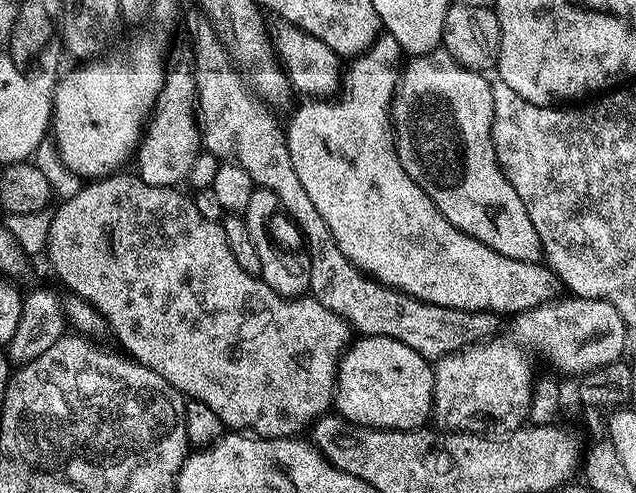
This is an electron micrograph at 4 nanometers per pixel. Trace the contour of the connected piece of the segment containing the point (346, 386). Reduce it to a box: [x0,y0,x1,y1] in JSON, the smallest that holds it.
[336,336,433,432]

